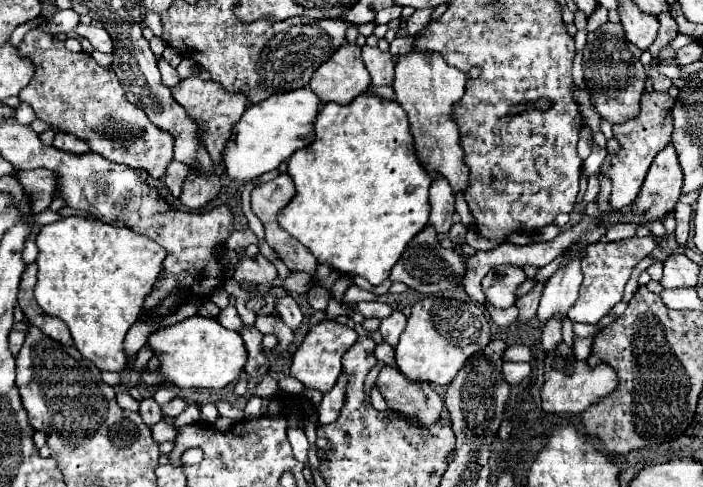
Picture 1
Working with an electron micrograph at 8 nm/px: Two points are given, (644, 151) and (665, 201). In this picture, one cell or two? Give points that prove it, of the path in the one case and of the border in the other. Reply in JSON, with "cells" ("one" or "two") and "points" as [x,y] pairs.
{"cells":"two","points":[[630,208],[640,193],[642,182],[645,182],[646,174],[649,172],[653,159],[667,145],[672,144]]}

